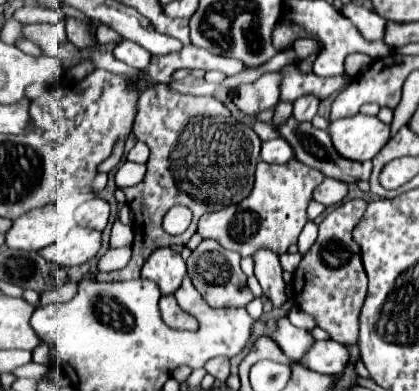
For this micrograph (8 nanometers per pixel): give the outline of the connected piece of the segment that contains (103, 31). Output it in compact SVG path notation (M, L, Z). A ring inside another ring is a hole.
M99 24L99 28L97 28L97 40L99 40L99 44L109 44L109 42L119 42L121 36L115 30Z

